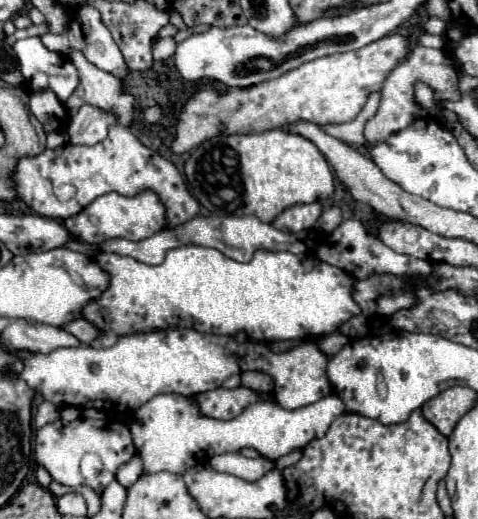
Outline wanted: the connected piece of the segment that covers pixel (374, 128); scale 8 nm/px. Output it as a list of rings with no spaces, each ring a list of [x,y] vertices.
[[[413,45],[407,53],[407,57],[389,73],[389,77],[385,79],[383,87],[381,87],[381,105],[377,109],[377,113],[367,121],[365,125],[365,147],[373,147],[373,143],[381,143],[385,141],[389,135],[393,135],[399,129],[405,129],[413,119],[417,119],[417,115],[427,115],[427,113],[437,113],[439,107],[425,111],[421,107],[417,107],[417,103],[413,101],[413,83],[415,81],[425,81],[433,87],[435,91],[435,99],[443,101],[443,99],[457,99],[459,97],[459,89],[457,89],[457,79],[459,79],[459,71],[455,69],[453,61],[449,61],[445,57],[445,53],[441,49],[429,49],[423,45]]]

